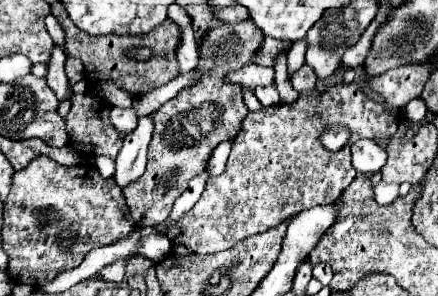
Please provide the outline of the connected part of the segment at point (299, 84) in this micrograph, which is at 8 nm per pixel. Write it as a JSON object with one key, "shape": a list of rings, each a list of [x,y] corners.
{"shape":[[[302,64],[292,76],[290,76],[294,88],[302,94],[316,94],[316,78],[314,78],[314,70],[310,70],[310,66]]]}

